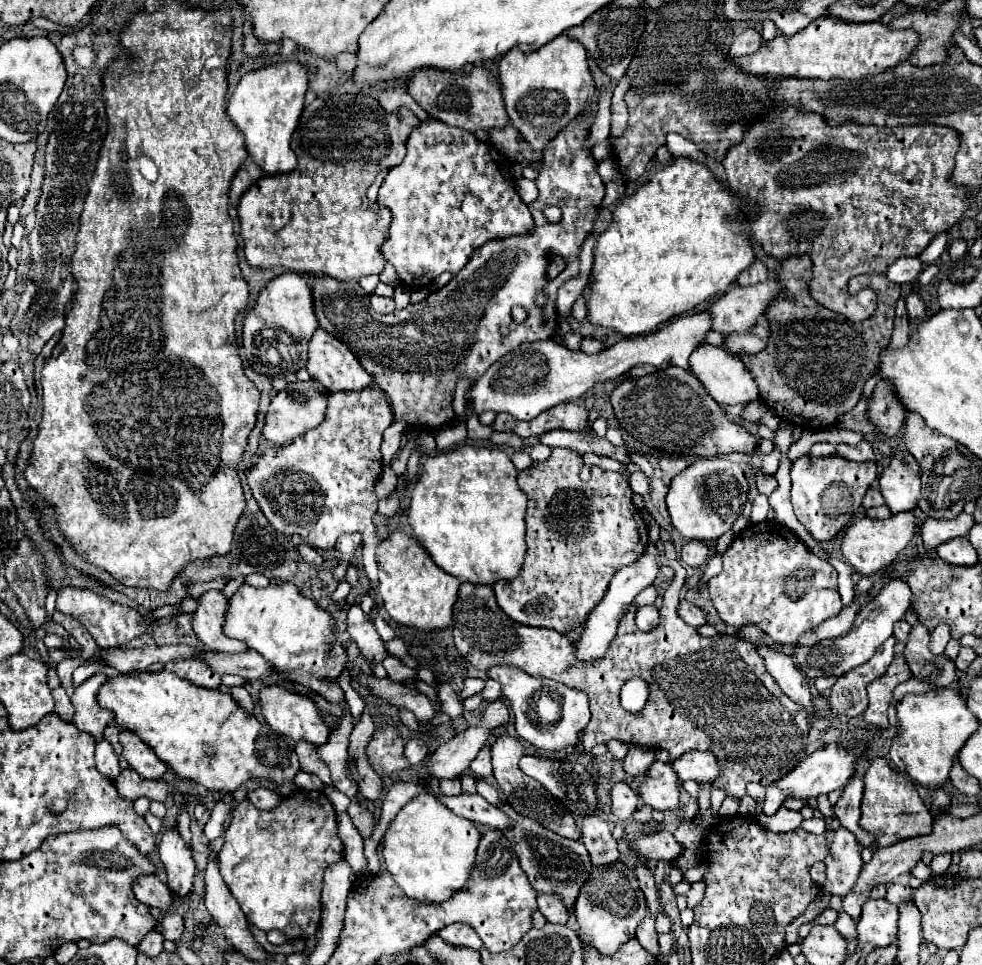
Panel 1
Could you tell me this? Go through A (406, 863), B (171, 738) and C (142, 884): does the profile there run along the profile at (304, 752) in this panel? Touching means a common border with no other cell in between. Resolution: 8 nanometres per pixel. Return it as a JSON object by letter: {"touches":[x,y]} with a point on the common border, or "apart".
{"A":"apart","B":{"touches":[298,757]},"C":"apart"}

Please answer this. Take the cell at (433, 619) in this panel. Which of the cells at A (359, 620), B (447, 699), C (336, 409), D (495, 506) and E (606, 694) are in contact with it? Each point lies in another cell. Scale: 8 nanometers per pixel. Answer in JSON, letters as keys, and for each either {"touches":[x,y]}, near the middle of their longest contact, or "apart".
{"A":"apart","B":"apart","C":{"touches":[376,562]},"D":{"touches":[433,560]},"E":{"touches":[454,604]}}

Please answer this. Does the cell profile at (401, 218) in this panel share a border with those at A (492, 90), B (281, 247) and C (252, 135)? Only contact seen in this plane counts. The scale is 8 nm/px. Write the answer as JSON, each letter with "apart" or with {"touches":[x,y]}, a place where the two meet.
{"A":{"touches":[450,125]},"B":{"touches":[388,229]},"C":"apart"}

